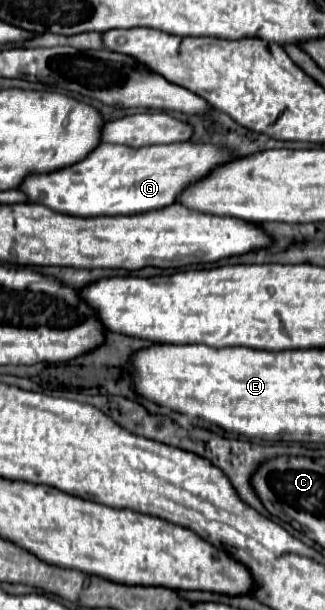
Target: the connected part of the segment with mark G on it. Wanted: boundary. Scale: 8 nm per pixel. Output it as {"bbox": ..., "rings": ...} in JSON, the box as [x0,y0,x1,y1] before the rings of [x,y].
{"bbox":[18,143,234,215],"rings":[[[100,143],[82,161],[70,167],[52,173],[26,175],[18,191],[28,197],[28,203],[42,203],[52,211],[66,215],[136,215],[172,205],[186,185],[198,181],[210,171],[210,167],[226,163],[228,159],[234,159],[234,155],[220,147],[202,143],[172,143],[140,149]]]}

